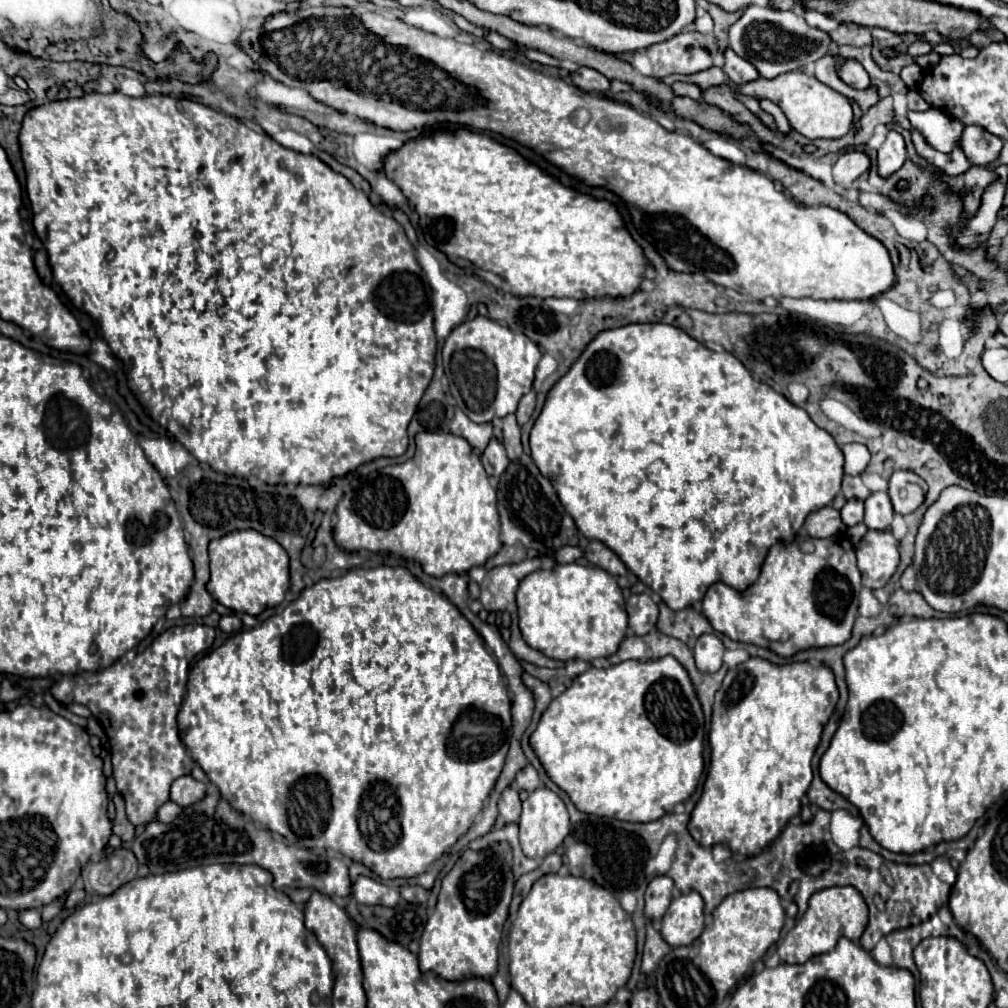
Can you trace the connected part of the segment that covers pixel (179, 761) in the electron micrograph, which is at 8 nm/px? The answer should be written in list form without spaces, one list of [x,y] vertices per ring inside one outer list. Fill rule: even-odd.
[[[174,626],[160,634],[152,646],[142,654],[136,654],[132,660],[118,660],[102,672],[84,672],[80,676],[86,682],[80,686],[71,686],[71,680],[66,680],[68,683],[62,683],[61,687],[60,677],[50,689],[53,697],[64,705],[88,706],[92,716],[100,720],[106,730],[110,738],[116,788],[126,802],[126,816],[132,826],[146,826],[156,820],[158,808],[170,800],[172,782],[192,770],[192,756],[178,738],[176,714],[182,696],[186,694],[190,664],[196,656],[206,652],[212,642],[214,628],[210,626]],[[160,680],[168,682],[166,696],[158,690]]]

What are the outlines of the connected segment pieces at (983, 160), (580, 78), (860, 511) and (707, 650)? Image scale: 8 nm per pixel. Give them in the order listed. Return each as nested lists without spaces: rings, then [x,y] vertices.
[[[966,126],[962,134],[962,150],[974,166],[986,166],[998,160],[1004,142],[978,126]]]
[[[578,68],[576,72],[570,74],[572,82],[580,88],[580,90],[586,90],[586,92],[606,92],[610,90],[610,80],[596,72],[594,68]]]
[[[848,500],[846,506],[840,510],[842,522],[846,526],[856,526],[864,520],[864,502],[862,500]]]
[[[704,634],[698,638],[696,648],[694,648],[694,660],[700,672],[718,672],[722,666],[722,656],[724,656],[724,644],[720,638],[714,634]]]

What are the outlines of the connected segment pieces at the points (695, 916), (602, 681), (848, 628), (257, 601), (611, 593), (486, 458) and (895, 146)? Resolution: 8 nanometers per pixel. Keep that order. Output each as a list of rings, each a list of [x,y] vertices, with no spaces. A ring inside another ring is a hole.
[[[698,892],[680,894],[672,900],[668,912],[662,918],[660,934],[672,946],[690,946],[704,928],[704,902]]]
[[[664,656],[664,658],[652,660],[652,662],[626,660],[626,662],[620,662],[616,666],[608,666],[608,668],[594,668],[592,666],[584,674],[576,676],[570,682],[570,686],[558,698],[552,700],[552,704],[548,706],[548,712],[544,712],[538,728],[530,736],[530,746],[532,746],[534,754],[538,756],[542,768],[546,770],[548,778],[570,796],[572,804],[580,812],[596,814],[596,816],[604,816],[604,818],[614,818],[614,820],[628,820],[628,822],[652,822],[652,820],[658,820],[660,816],[672,812],[672,808],[678,802],[684,802],[686,798],[690,798],[692,792],[696,790],[698,782],[700,782],[700,776],[704,770],[704,760],[702,760],[704,714],[702,714],[700,702],[696,698],[696,692],[692,688],[692,682],[688,678],[688,672],[672,656]]]
[[[802,530],[794,544],[776,544],[770,548],[760,578],[746,592],[736,592],[718,582],[706,592],[702,606],[704,616],[716,632],[736,642],[764,646],[780,658],[792,658],[808,648],[830,648],[850,640],[854,620],[858,618],[860,590],[860,572],[848,536],[838,534],[814,540]],[[806,540],[814,544],[812,554],[800,548]]]
[[[236,530],[210,542],[210,582],[208,592],[216,602],[238,614],[258,616],[266,608],[282,604],[290,588],[288,554],[280,544],[254,530]]]
[[[564,564],[554,566],[550,570],[536,570],[528,574],[516,592],[518,616],[522,638],[534,650],[540,650],[544,656],[554,660],[584,660],[592,662],[596,658],[608,658],[616,648],[620,648],[626,630],[628,630],[628,614],[624,610],[624,596],[616,578],[602,568],[588,564]]]
[[[492,438],[490,444],[488,444],[488,448],[484,450],[482,464],[484,464],[488,476],[502,476],[504,470],[508,468],[510,460],[508,460],[508,456],[504,452],[504,446],[496,438]]]
[[[890,130],[886,136],[886,142],[878,150],[878,174],[882,178],[890,178],[894,172],[898,172],[904,166],[906,160],[906,146],[904,138]]]

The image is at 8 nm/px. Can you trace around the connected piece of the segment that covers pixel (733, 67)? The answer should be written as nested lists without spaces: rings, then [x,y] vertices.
[[[732,48],[724,50],[724,64],[722,64],[724,74],[738,86],[748,84],[752,80],[758,80],[760,74],[756,72],[756,66],[750,64],[748,60],[736,56],[736,52],[732,52]]]

